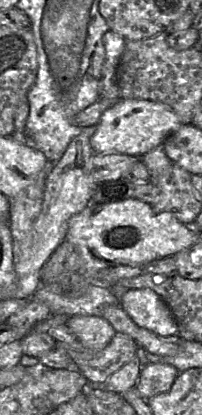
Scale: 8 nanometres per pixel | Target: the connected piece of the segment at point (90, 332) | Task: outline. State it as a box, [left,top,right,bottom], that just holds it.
[66,316,116,350]

